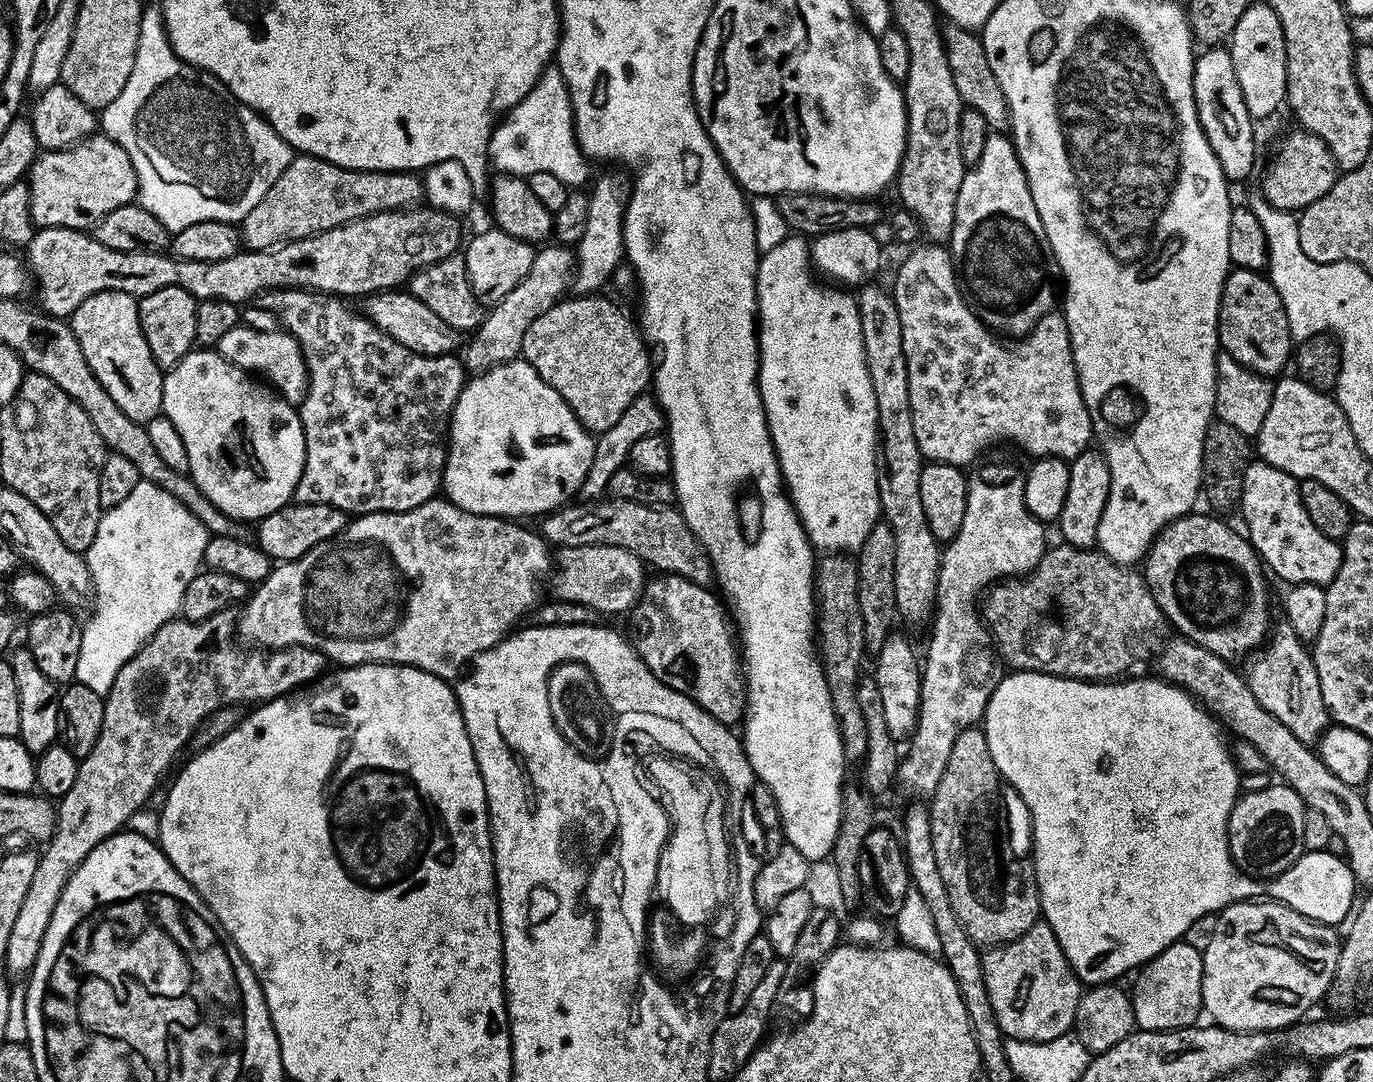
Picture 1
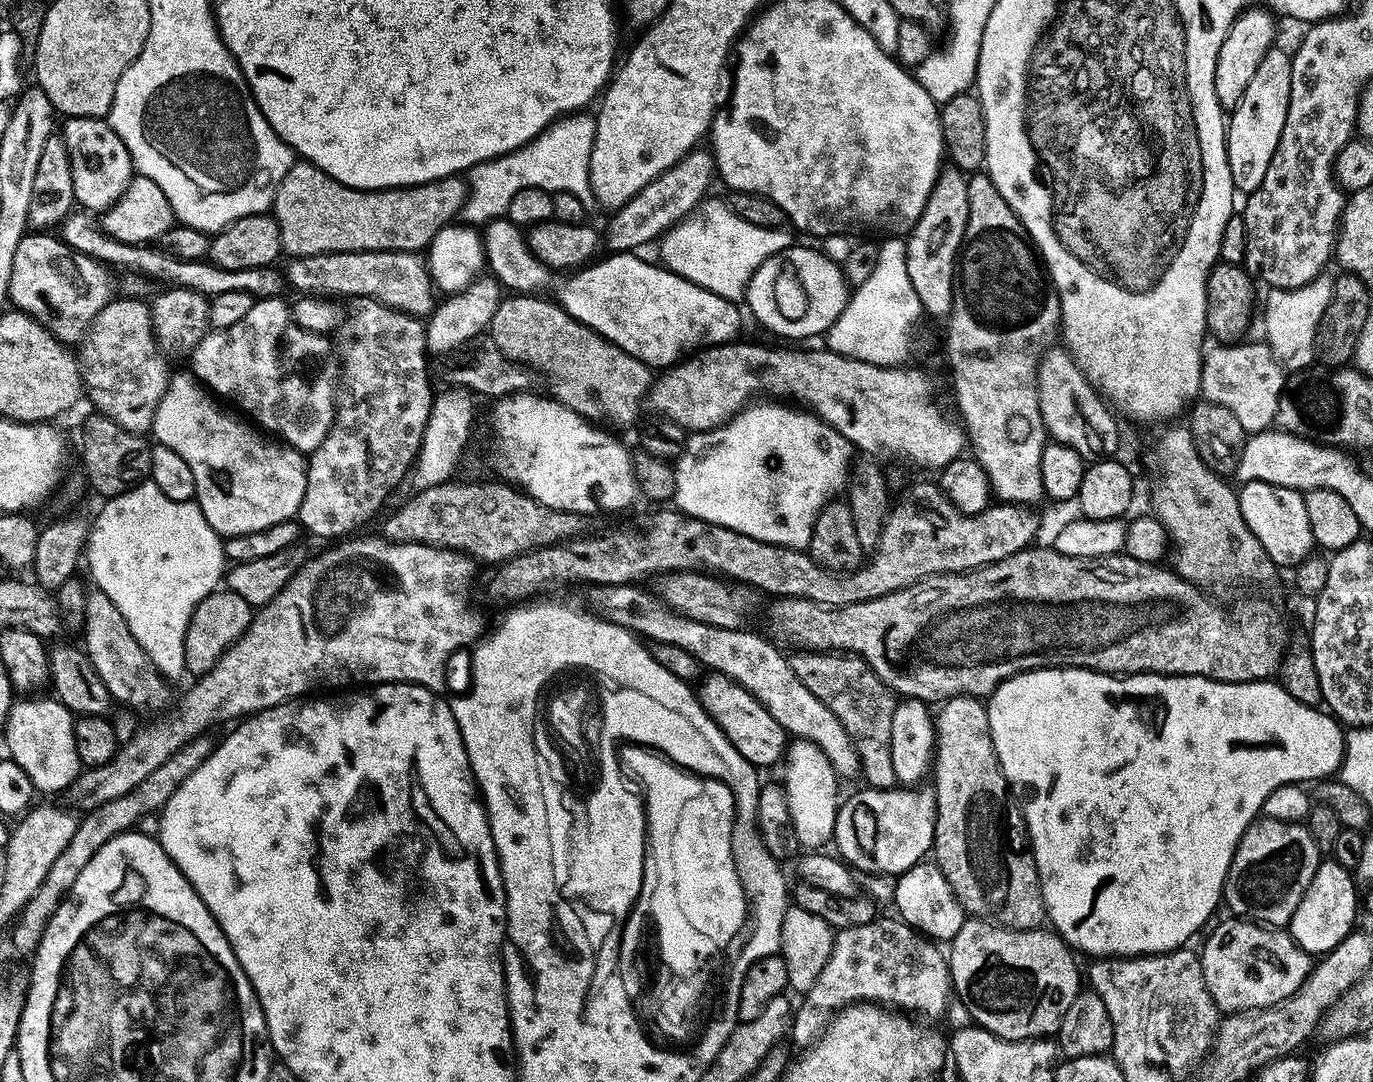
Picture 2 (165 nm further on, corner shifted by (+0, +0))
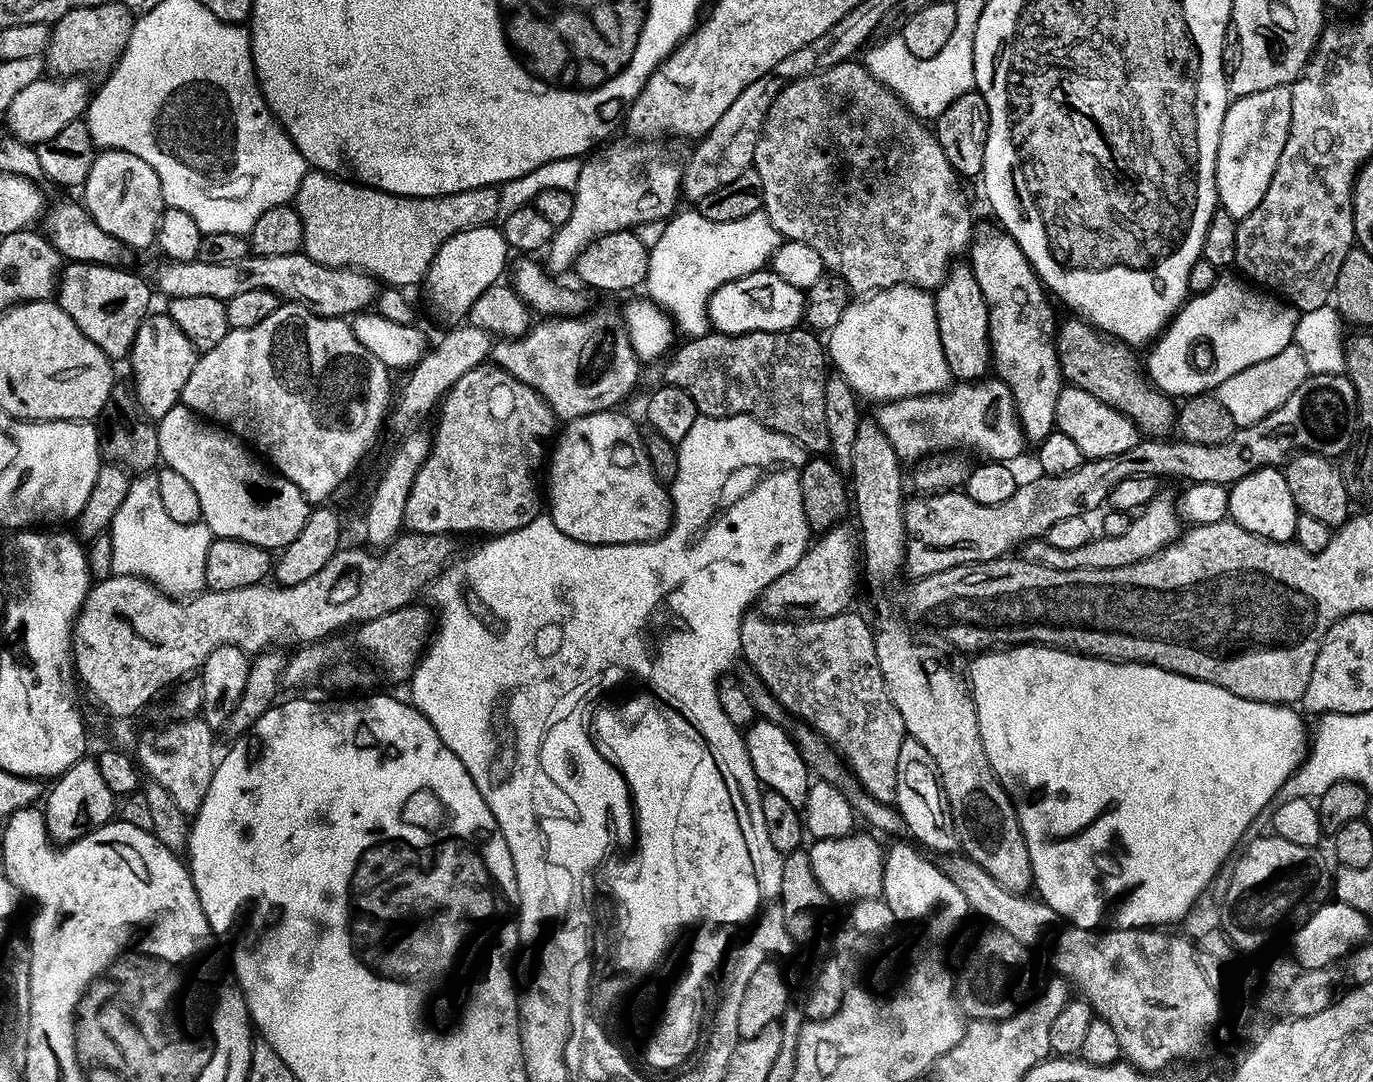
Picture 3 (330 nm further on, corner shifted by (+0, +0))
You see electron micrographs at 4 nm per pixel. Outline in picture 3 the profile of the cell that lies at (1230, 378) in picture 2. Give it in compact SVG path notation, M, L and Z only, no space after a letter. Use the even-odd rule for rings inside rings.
M1292 343L1286 346L1286 350L1274 354L1274 358L1266 358L1266 362L1254 362L1254 366L1238 370L1234 378L1226 378L1226 382L1215 389L1214 395L1222 402L1222 406L1226 406L1226 414L1230 414L1237 426L1247 426L1278 410L1278 406L1282 406L1282 402L1286 402L1286 398L1290 398L1290 394L1294 394L1294 390L1302 386L1308 375L1310 373L1302 350L1296 343Z

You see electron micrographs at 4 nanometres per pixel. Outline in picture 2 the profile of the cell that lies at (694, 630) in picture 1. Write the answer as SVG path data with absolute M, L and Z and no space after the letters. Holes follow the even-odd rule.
M708 674L699 681L698 695L701 706L708 712L711 723L720 727L723 739L730 741L734 750L742 754L746 762L750 762L757 769L763 770L771 764L776 764L785 759L786 749L790 743L790 737L776 719L742 687L728 676Z

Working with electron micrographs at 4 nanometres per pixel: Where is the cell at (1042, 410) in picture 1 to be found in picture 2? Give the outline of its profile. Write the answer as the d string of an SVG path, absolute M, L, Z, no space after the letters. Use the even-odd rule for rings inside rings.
M1067 347L1049 348L1048 353L1040 359L1039 374L1040 413L1045 433L1055 443L1070 446L1085 462L1111 457L1120 440L1116 433L1117 417L1110 411L1099 391L1085 378L1084 371L1076 365L1076 359Z

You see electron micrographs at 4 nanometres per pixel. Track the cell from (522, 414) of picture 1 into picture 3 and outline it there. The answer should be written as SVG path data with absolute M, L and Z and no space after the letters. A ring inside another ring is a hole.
M609 410L607 412L595 412L589 416L583 416L577 420L567 421L559 429L554 440L554 447L550 452L550 459L546 464L546 476L548 472L548 492L546 488L546 508L558 530L570 538L574 538L583 544L647 544L649 540L658 540L668 533L672 527L672 497L669 489L661 481L656 479L652 473L650 462L644 453L644 441L642 432L636 429L636 424L628 416L623 416L620 410Z

